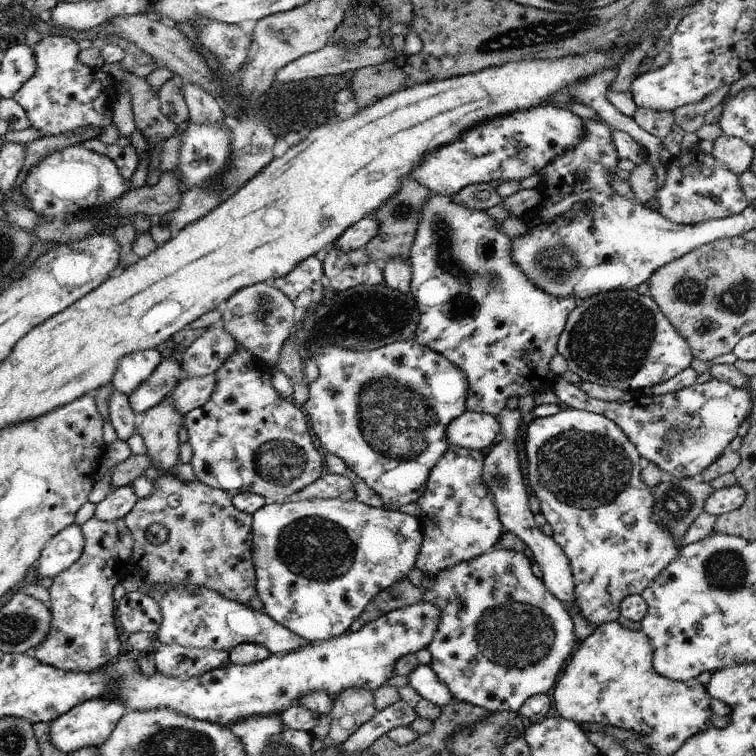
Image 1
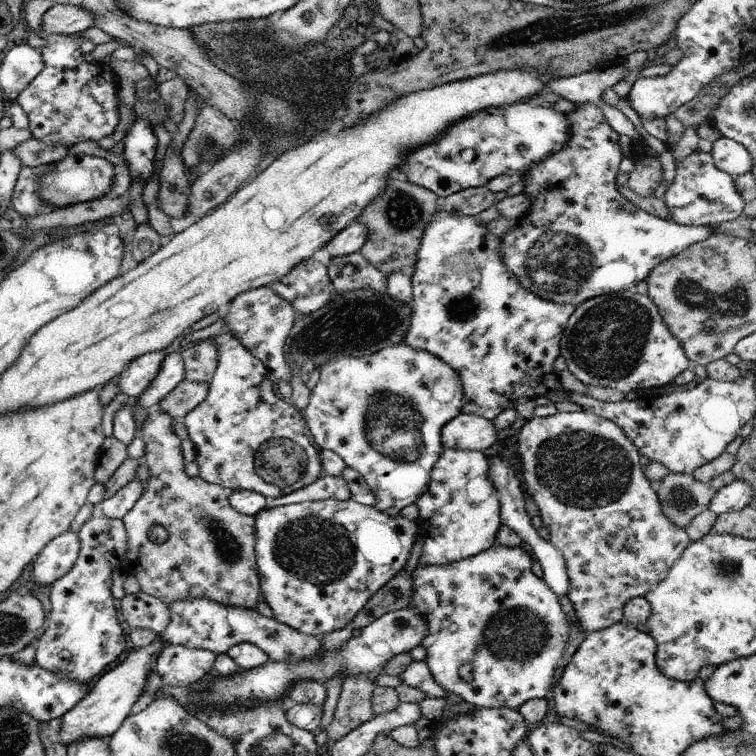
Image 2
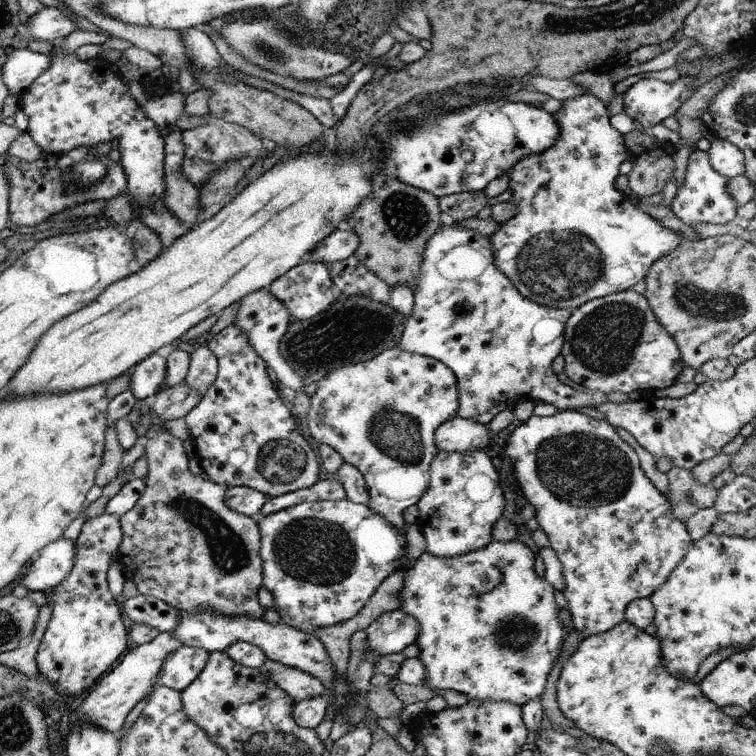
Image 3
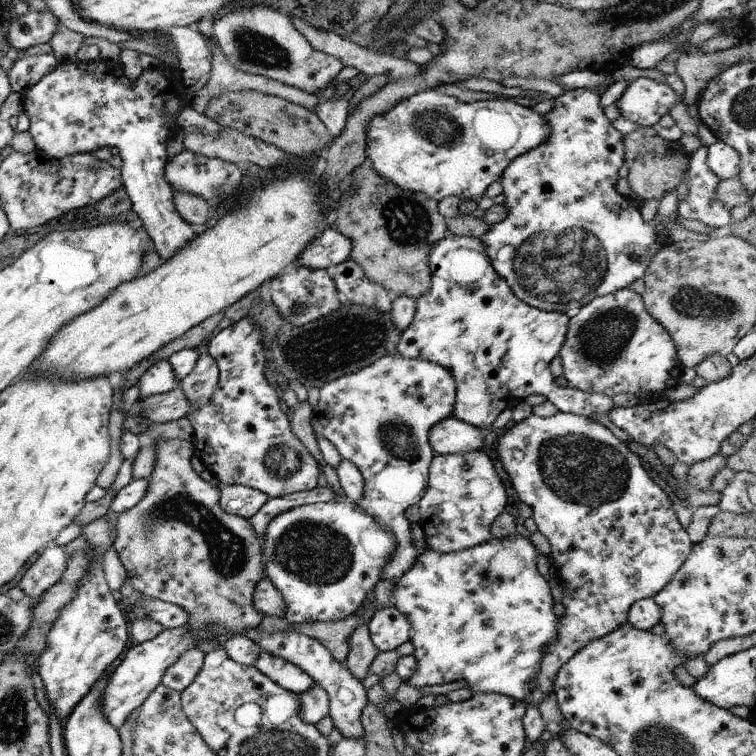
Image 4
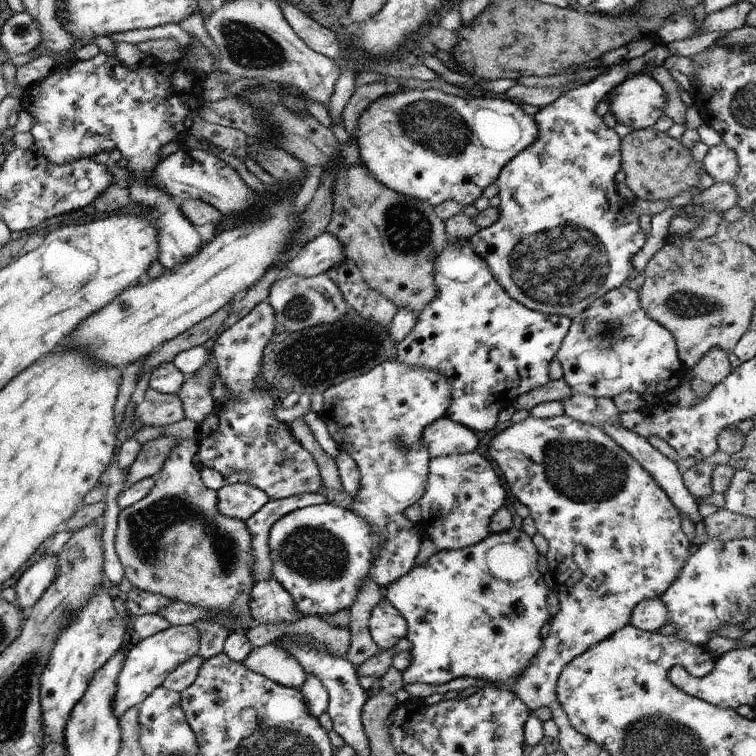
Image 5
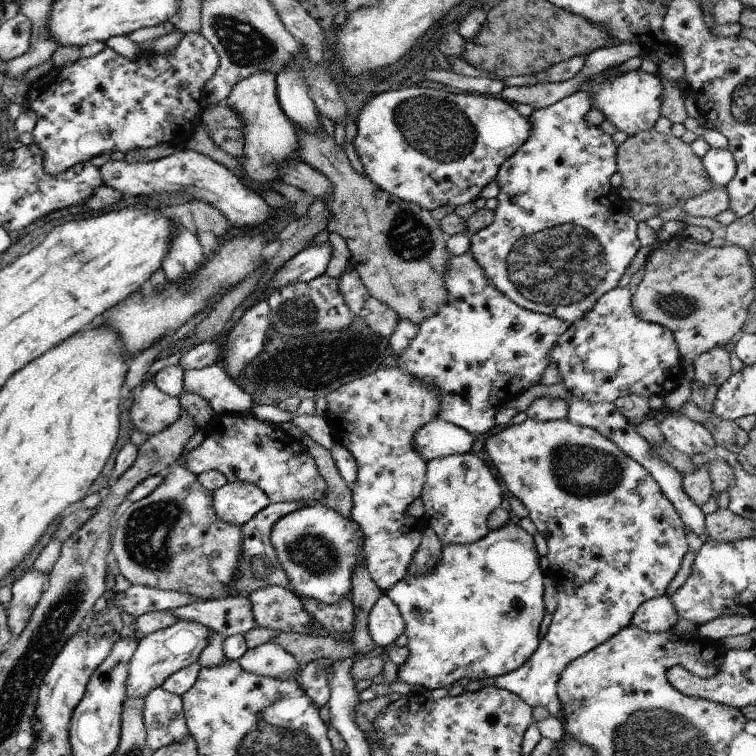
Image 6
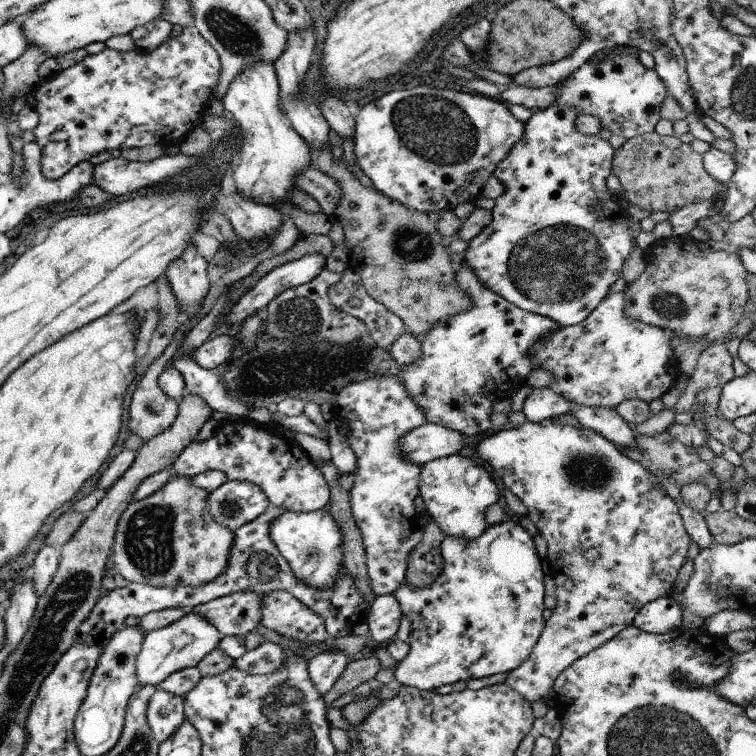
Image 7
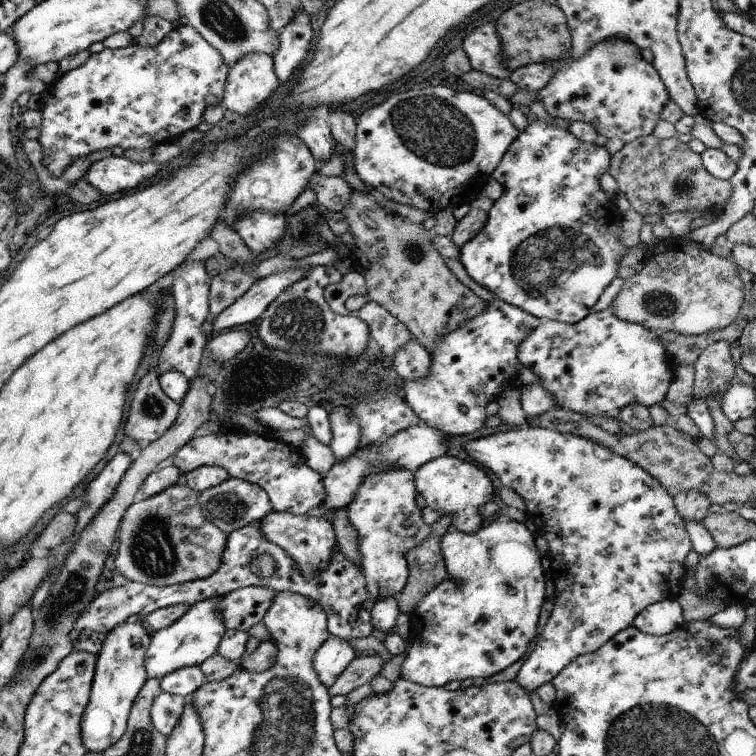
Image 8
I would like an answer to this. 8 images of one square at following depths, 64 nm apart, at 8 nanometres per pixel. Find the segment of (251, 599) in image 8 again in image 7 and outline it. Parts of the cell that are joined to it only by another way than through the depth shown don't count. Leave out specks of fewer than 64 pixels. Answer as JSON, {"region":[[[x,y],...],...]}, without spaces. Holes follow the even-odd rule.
{"region":[[[239,591],[197,605],[191,611],[197,611],[206,618],[222,637],[246,635],[260,624],[262,594]]]}

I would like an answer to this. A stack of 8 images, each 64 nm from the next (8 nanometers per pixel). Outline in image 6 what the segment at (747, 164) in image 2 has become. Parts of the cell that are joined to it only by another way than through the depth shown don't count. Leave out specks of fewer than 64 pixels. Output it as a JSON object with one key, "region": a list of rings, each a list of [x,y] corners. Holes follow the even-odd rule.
{"region":[[[709,148],[700,162],[704,173],[715,187],[726,186],[736,172],[733,156],[726,148]]]}

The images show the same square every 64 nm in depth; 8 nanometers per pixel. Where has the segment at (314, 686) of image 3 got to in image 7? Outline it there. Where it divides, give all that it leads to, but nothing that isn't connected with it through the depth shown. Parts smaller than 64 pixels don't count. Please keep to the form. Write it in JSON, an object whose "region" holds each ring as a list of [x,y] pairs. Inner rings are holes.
{"region":[[[263,641],[257,648],[245,651],[234,661],[239,670],[252,675],[262,675],[277,670],[284,657],[282,648],[270,641]]]}

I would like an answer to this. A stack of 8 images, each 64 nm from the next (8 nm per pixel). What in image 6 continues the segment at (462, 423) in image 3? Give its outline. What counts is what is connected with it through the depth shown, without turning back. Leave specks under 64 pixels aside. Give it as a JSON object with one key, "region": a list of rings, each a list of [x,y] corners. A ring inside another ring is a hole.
{"region":[[[437,418],[418,428],[412,436],[412,447],[425,461],[469,453],[472,442],[473,436],[466,430]]]}

